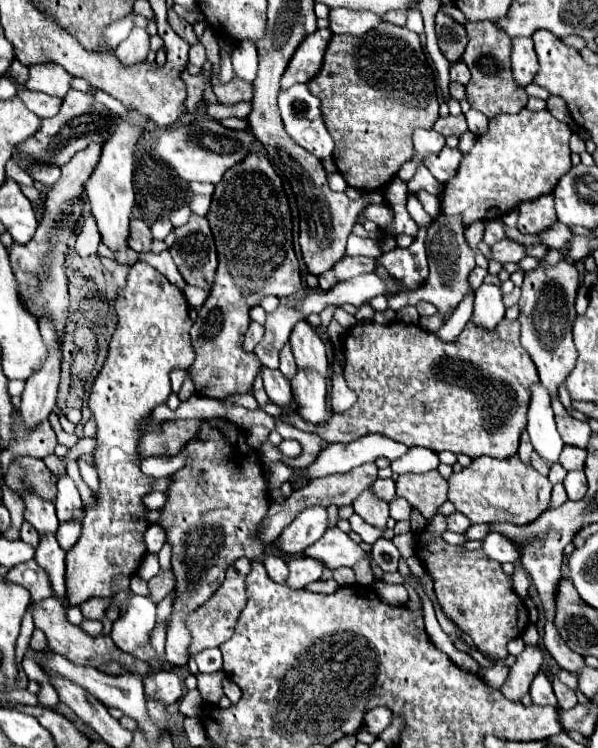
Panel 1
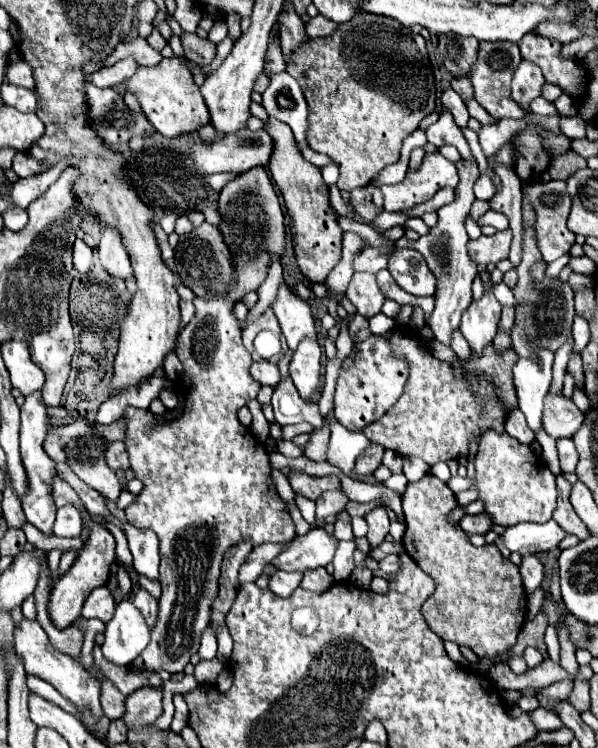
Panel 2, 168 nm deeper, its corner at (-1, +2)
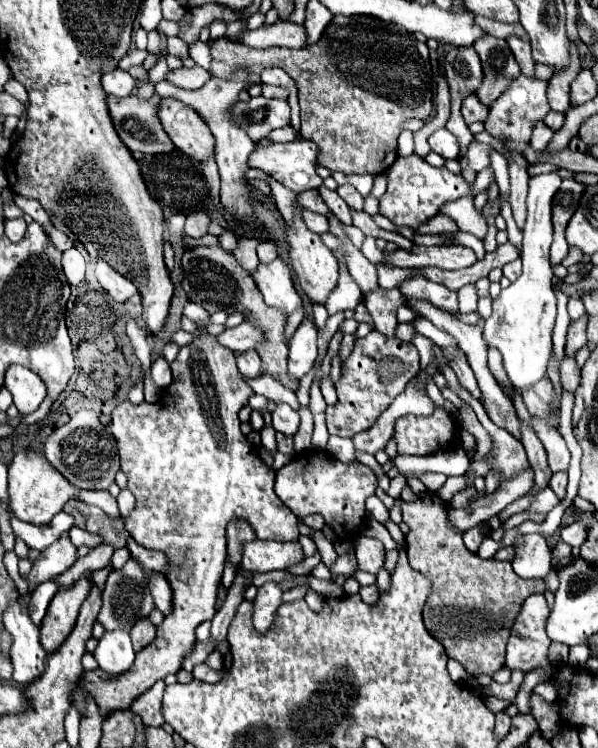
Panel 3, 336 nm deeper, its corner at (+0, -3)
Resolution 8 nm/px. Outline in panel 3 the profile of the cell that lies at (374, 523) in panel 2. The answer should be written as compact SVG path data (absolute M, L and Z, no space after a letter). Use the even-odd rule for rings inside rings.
M359 537L355 541L355 557L361 571L377 573L383 567L385 559L385 547L379 539L373 537Z

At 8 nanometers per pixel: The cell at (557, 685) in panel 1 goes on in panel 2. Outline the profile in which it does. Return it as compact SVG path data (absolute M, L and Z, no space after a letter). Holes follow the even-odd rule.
M548 625L544 635L544 642L547 647L547 653L549 658L554 662L560 661L560 644L558 640L557 630L552 626Z

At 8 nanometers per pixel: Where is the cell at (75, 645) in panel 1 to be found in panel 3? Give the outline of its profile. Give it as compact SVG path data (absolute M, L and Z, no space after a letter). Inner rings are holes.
M157 681L151 689L147 689L147 693L139 695L131 703L131 711L139 713L139 717L143 719L145 725L151 725L151 727L161 727L163 725L163 715L161 715L163 691L165 691L165 683Z

